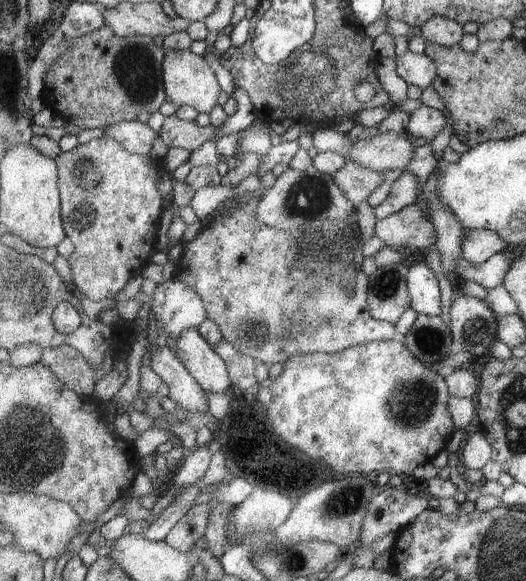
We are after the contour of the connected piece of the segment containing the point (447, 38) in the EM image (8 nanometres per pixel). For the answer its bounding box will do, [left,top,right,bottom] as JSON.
[421,16,465,47]

